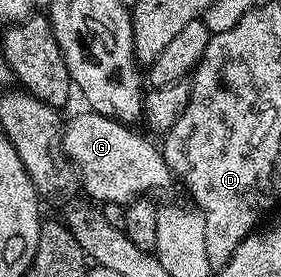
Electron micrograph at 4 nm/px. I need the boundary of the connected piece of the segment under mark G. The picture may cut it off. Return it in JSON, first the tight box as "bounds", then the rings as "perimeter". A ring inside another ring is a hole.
{"bounds":[62,110,172,204],"perimeter":[[[82,110],[79,116],[74,116],[71,120],[67,119],[65,121],[64,127],[62,129],[62,149],[66,152],[66,159],[74,165],[74,170],[78,174],[78,179],[80,181],[81,191],[86,191],[88,195],[94,199],[94,202],[116,202],[117,204],[129,204],[139,198],[145,197],[147,194],[154,194],[150,192],[158,192],[161,188],[166,188],[172,181],[172,173],[168,165],[166,165],[165,158],[162,157],[161,147],[157,143],[153,144],[150,140],[145,140],[138,132],[133,132],[135,129],[133,127],[127,126],[118,120],[109,120],[104,114],[99,112],[92,112],[89,110]]]}

